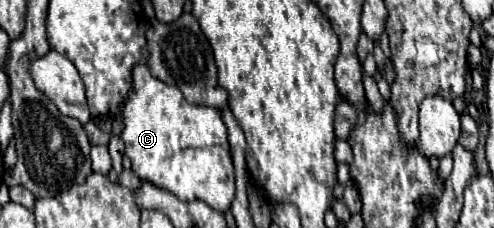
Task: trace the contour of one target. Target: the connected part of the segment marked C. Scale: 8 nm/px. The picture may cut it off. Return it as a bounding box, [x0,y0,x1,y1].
[120,64,236,212]

